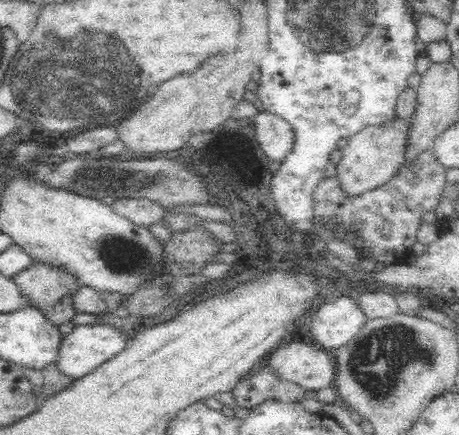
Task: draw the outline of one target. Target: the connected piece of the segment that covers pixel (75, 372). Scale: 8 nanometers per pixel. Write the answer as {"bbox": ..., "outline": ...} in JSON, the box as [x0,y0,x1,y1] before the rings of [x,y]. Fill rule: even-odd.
{"bbox":[54,322,126,380],"outline":[[[101,322],[93,325],[74,325],[72,332],[61,336],[54,364],[62,374],[70,376],[74,380],[79,379],[124,350],[126,341],[126,333],[112,325]]]}

